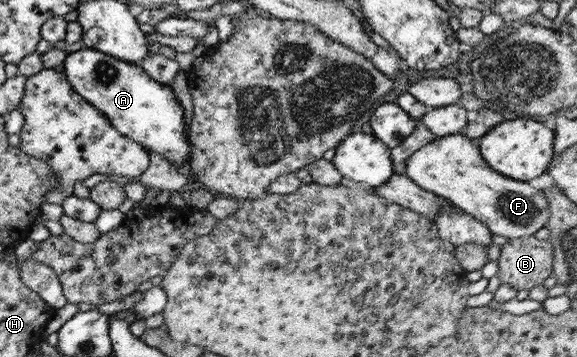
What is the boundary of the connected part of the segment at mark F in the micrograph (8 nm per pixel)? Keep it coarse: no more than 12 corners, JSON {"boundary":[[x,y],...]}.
{"boundary":[[464,134],[405,159],[424,191],[494,235],[533,236],[546,196],[494,171]]}

